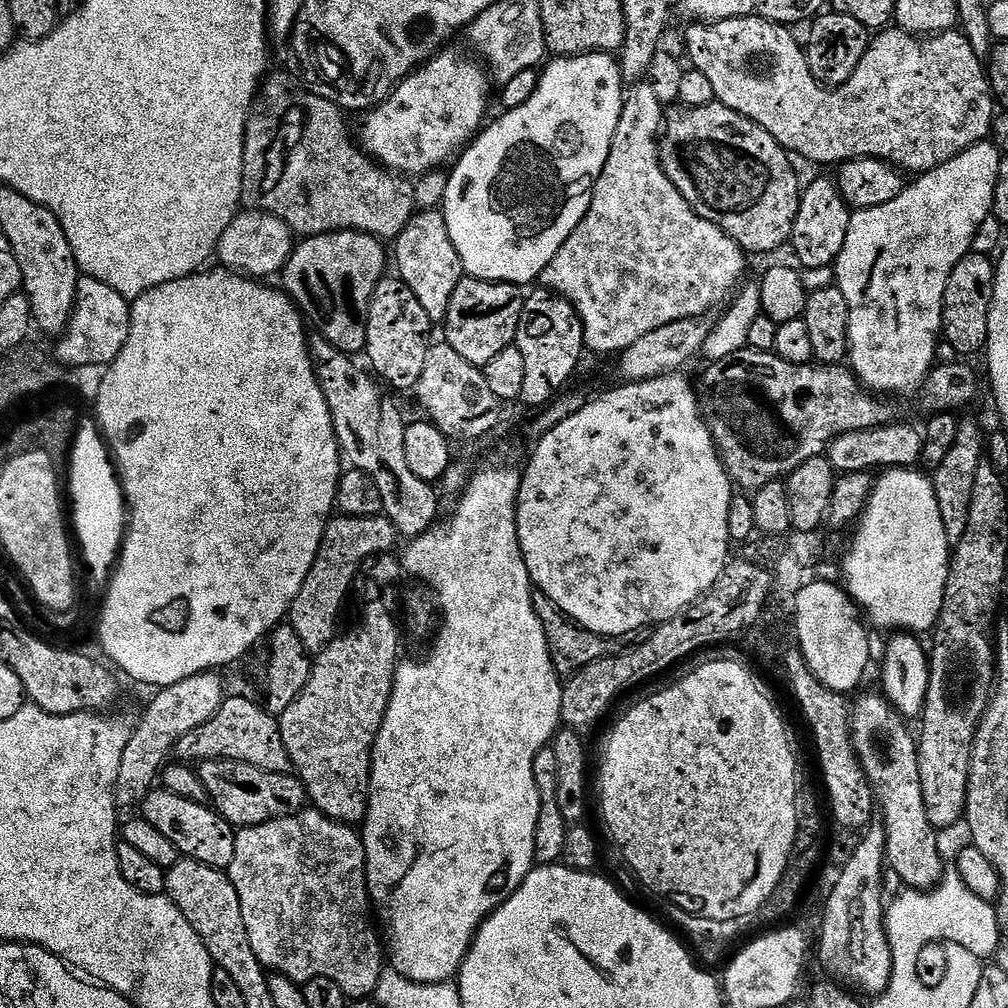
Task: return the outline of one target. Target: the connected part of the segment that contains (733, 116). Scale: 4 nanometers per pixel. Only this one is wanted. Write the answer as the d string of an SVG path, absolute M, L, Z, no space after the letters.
M719 102L697 108L672 106L667 109L658 147L660 165L674 182L678 194L682 194L706 222L714 222L714 226L734 238L745 253L776 252L791 241L802 183L792 169L793 157L762 126Z

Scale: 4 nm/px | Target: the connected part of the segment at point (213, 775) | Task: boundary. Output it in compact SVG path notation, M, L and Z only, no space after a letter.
M202 760L198 771L200 784L208 791L207 799L211 807L237 829L253 828L271 820L292 816L295 812L305 811L304 783L295 774L267 772L233 760Z

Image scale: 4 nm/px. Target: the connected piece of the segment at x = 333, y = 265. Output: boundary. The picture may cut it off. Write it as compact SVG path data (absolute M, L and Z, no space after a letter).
M327 232L321 236L301 239L292 249L291 258L284 264L283 291L295 302L305 321L316 324L319 335L339 352L363 353L368 347L368 307L374 298L374 290L385 279L384 267L389 267L390 256L384 253L385 245L379 236L368 232Z

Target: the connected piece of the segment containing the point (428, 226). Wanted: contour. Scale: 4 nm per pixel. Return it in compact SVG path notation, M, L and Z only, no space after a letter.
M420 210L413 215L412 221L402 230L402 234L398 234L394 241L396 247L396 256L394 252L394 268L398 271L399 279L404 281L406 286L410 286L410 290L414 290L414 298L418 298L418 302L422 302L422 308L426 310L426 314L432 319L433 325L443 325L444 319L448 317L450 310L450 298L454 298L454 290L458 290L458 282L465 279L464 263L458 254L458 250L454 246L454 242L450 242L450 230L444 221L444 213L440 210Z

